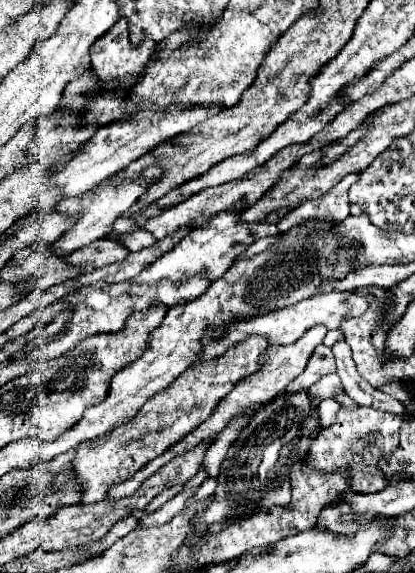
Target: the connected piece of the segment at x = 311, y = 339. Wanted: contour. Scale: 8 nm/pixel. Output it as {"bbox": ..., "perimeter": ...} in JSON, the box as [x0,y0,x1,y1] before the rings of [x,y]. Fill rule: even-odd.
{"bbox":[108,325,328,499],"perimeter":[[[314,325],[314,329],[308,329],[298,341],[294,341],[294,343],[290,343],[290,345],[278,345],[278,349],[268,349],[262,369],[256,371],[256,373],[252,373],[252,375],[248,375],[248,377],[244,377],[244,379],[240,379],[240,381],[236,383],[236,387],[218,403],[218,407],[214,409],[214,413],[210,415],[210,419],[206,419],[198,429],[194,429],[194,433],[188,433],[182,441],[178,441],[176,445],[172,445],[166,453],[162,453],[160,457],[152,459],[150,465],[146,465],[144,469],[140,469],[138,473],[134,473],[128,481],[124,481],[124,483],[120,483],[120,485],[114,485],[114,489],[110,489],[110,493],[108,493],[108,499],[114,499],[114,497],[128,497],[130,493],[134,493],[134,491],[138,489],[138,483],[146,481],[152,473],[156,473],[162,465],[166,465],[166,461],[170,461],[174,455],[180,455],[180,453],[184,453],[186,449],[196,447],[196,445],[198,445],[202,439],[206,439],[206,437],[216,439],[216,437],[220,435],[220,431],[222,431],[236,415],[240,415],[240,413],[244,413],[244,411],[248,411],[248,409],[252,409],[252,407],[256,407],[256,405],[260,405],[260,403],[264,403],[264,401],[274,399],[290,381],[294,381],[294,379],[306,369],[306,363],[308,363],[310,355],[312,355],[314,349],[324,341],[326,331],[328,331],[328,329],[322,329],[320,325]]]}

